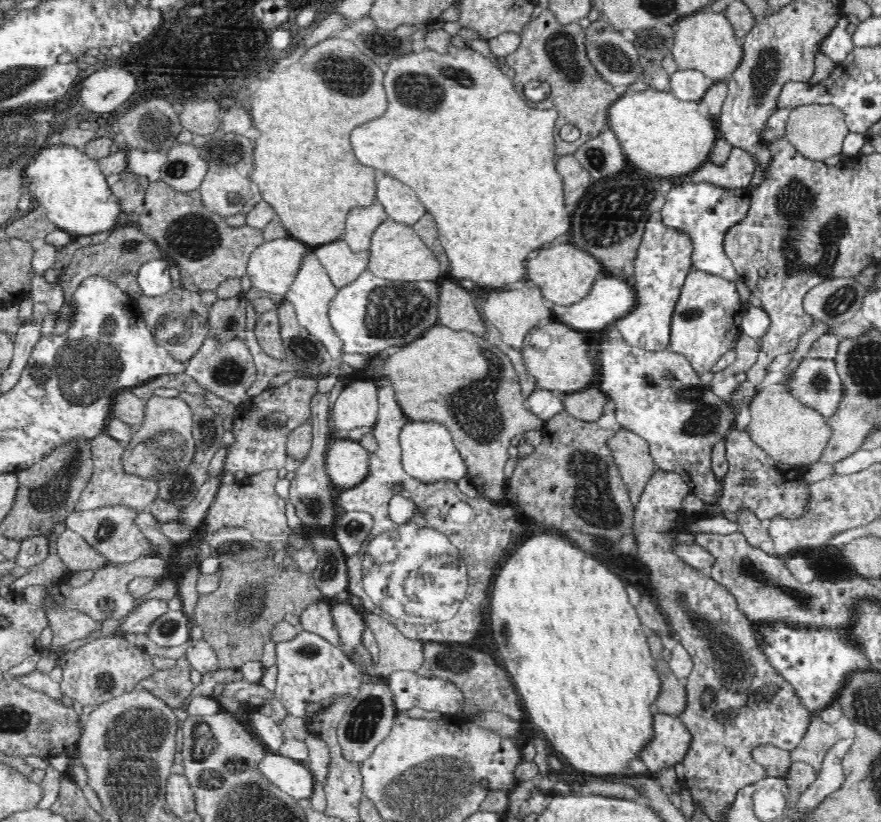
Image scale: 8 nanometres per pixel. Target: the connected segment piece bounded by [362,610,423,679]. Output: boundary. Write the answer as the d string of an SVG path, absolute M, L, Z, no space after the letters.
M362 611L365 626L376 639L378 645L378 670L385 679L393 671L415 671L421 667L423 661L423 642L410 639L401 627L396 627L388 617Z

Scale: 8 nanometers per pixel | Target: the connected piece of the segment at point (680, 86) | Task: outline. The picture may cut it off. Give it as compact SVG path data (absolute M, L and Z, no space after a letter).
M678 69L670 76L670 86L676 98L698 103L713 84L704 73L692 69Z

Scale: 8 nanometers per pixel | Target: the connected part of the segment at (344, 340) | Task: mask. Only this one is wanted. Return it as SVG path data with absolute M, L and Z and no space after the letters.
M364 269L361 271L359 275L354 276L352 280L349 280L343 287L338 287L334 289L333 298L329 299L328 306L326 307L326 313L329 318L330 325L332 325L333 333L336 334L338 341L341 342L342 350L344 353L352 353L352 354L373 354L374 351L380 350L388 350L391 346L404 346L406 344L410 344L412 340L418 340L428 327L436 326L438 324L438 285L437 281L398 281L391 279L383 279L380 278L379 275L375 275L372 271L368 269Z

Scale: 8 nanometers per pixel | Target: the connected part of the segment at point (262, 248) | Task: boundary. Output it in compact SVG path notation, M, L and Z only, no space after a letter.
M292 236L271 241L265 240L259 244L250 253L246 265L246 274L250 277L255 293L268 295L274 299L286 297L288 287L301 265L306 249L308 249L308 245Z

